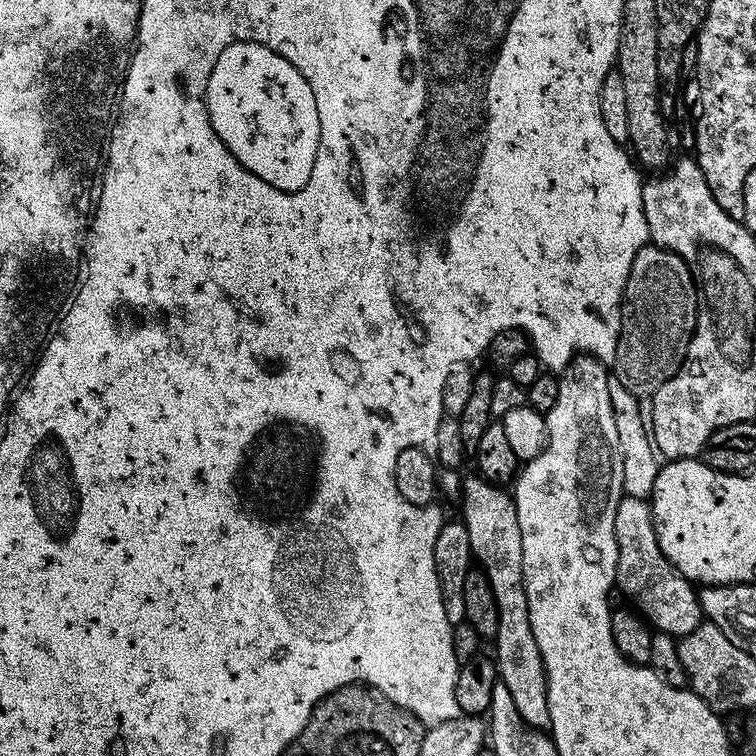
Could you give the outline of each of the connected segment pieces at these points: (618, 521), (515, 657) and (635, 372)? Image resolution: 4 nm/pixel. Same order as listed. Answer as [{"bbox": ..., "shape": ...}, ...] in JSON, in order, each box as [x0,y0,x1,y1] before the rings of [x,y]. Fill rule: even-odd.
[{"bbox":[614,496,702,638],"shape":[[[629,496],[620,500],[618,514],[614,514],[614,534],[618,542],[615,587],[633,600],[635,611],[657,632],[679,638],[695,630],[702,622],[700,597],[690,581],[662,554],[652,521],[651,503]]]},{"bbox":[460,474,550,730],"shape":[[[471,474],[464,480],[464,501],[460,508],[462,519],[466,526],[466,534],[470,534],[470,546],[475,563],[488,575],[490,586],[494,590],[494,598],[498,602],[498,634],[494,641],[496,671],[499,683],[510,690],[510,698],[514,698],[514,706],[518,706],[518,714],[531,728],[541,730],[548,728],[550,710],[548,709],[548,687],[542,654],[538,650],[538,642],[534,640],[534,630],[530,628],[530,614],[526,602],[524,589],[524,575],[522,574],[522,534],[518,530],[518,514],[516,502],[511,495],[504,493],[505,489],[498,484],[491,484],[479,474]]]},{"bbox":[614,243,700,398],"shape":[[[647,243],[642,250],[638,250],[638,254],[634,254],[634,262],[630,266],[630,274],[626,278],[626,286],[624,287],[624,299],[620,302],[620,336],[616,339],[616,355],[614,363],[616,363],[616,372],[614,368],[614,379],[622,382],[622,386],[626,386],[626,390],[630,390],[630,394],[641,398],[651,398],[658,390],[658,386],[662,386],[662,382],[666,382],[670,378],[674,378],[674,374],[682,366],[682,362],[686,358],[686,350],[690,346],[690,338],[696,329],[696,315],[700,312],[700,297],[698,295],[698,281],[694,275],[694,268],[689,261],[685,260],[679,252],[671,252],[665,248],[659,248],[657,244]]]}]

